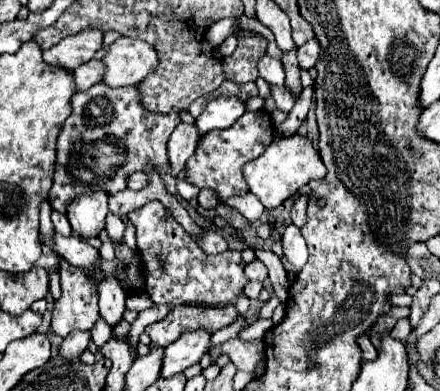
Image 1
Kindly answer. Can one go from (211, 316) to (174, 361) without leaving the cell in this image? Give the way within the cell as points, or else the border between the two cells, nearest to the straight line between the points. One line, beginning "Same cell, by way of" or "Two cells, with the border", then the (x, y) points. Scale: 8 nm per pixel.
Two cells, with the border (165, 348), (189, 331), (203, 328), (212, 334)

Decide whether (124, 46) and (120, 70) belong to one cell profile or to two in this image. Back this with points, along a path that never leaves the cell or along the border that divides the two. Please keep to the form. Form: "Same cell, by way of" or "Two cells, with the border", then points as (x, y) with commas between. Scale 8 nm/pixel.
Same cell, by way of (117, 58)

